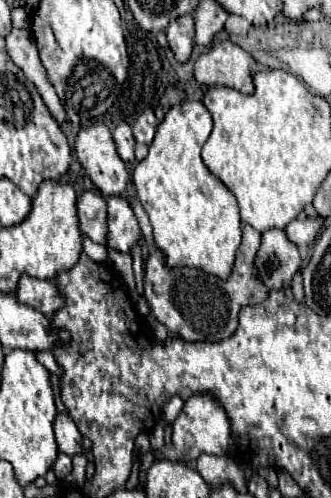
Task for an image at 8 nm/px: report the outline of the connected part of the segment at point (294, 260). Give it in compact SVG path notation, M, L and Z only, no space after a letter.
M269 229L263 233L261 249L257 251L257 269L269 291L291 283L297 269L301 269L299 249L289 243L281 229Z

